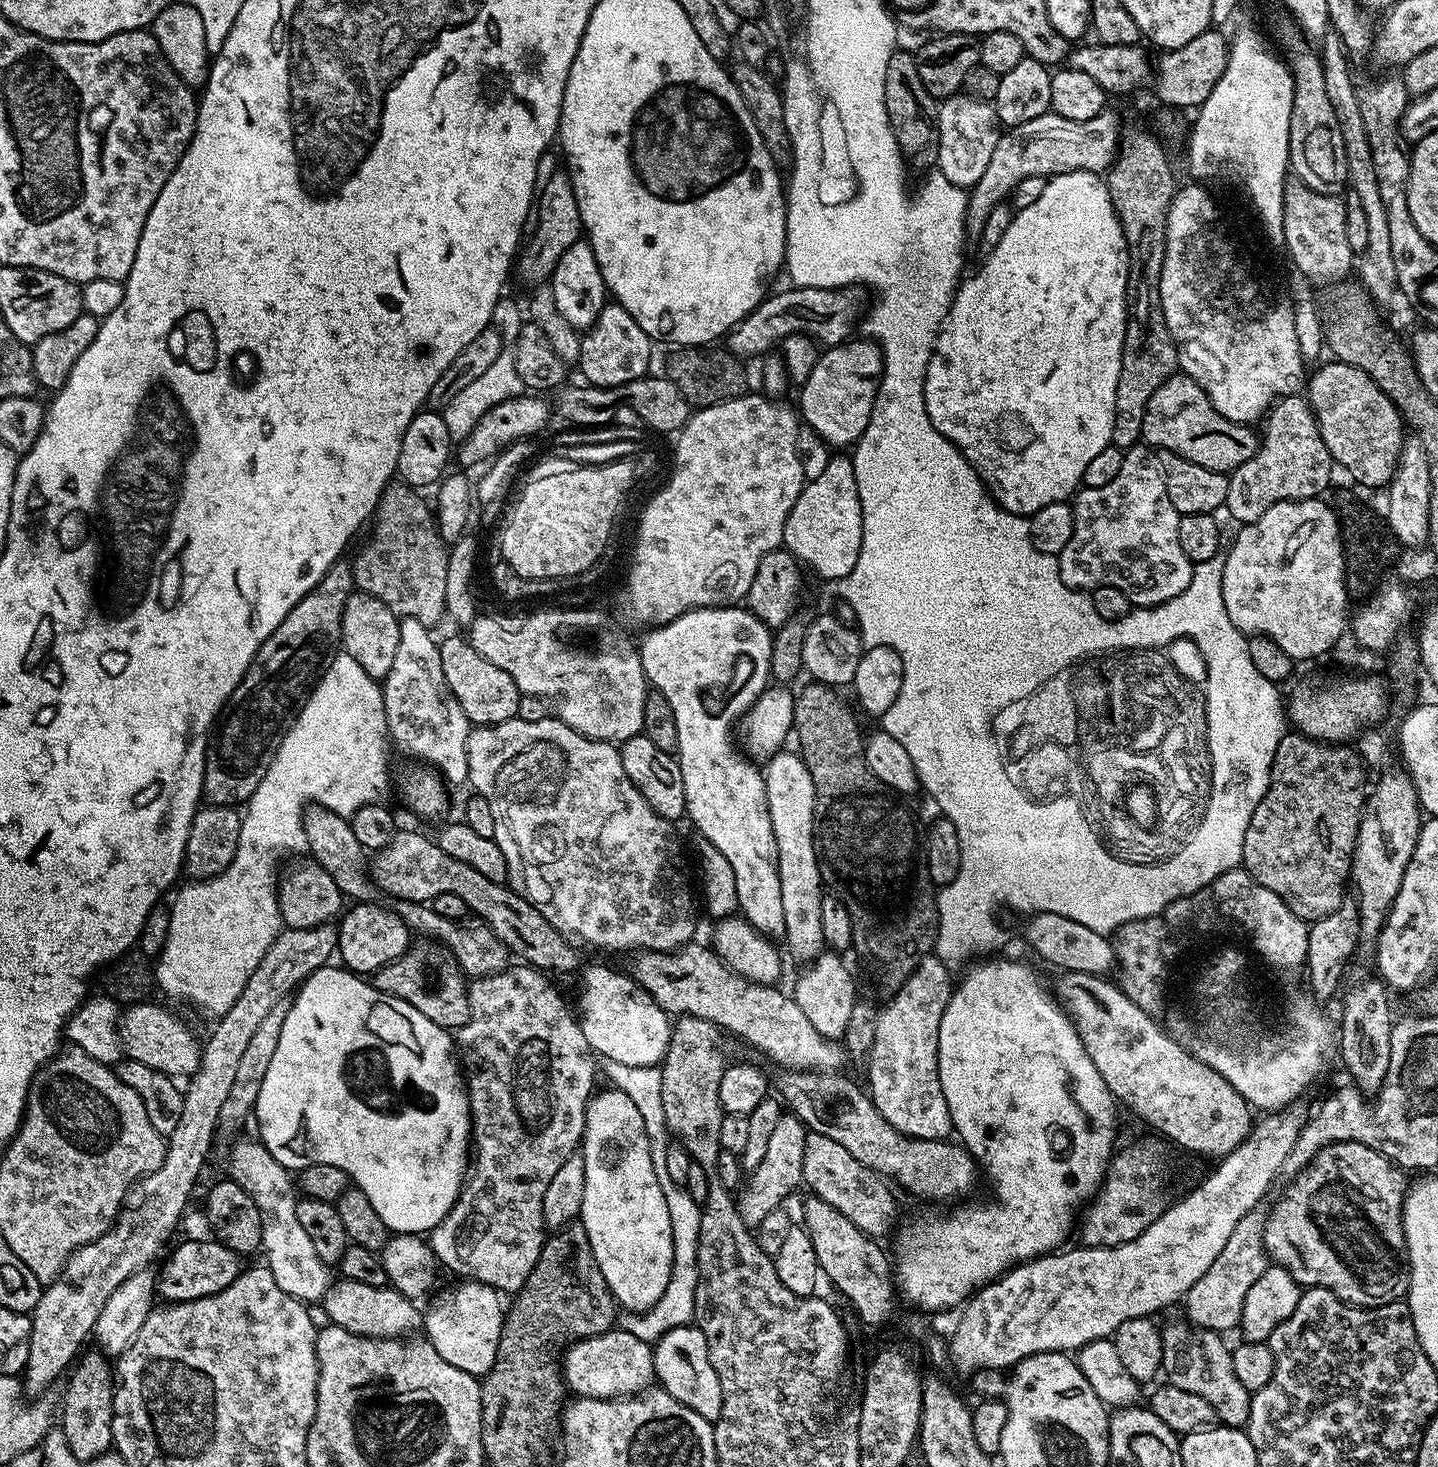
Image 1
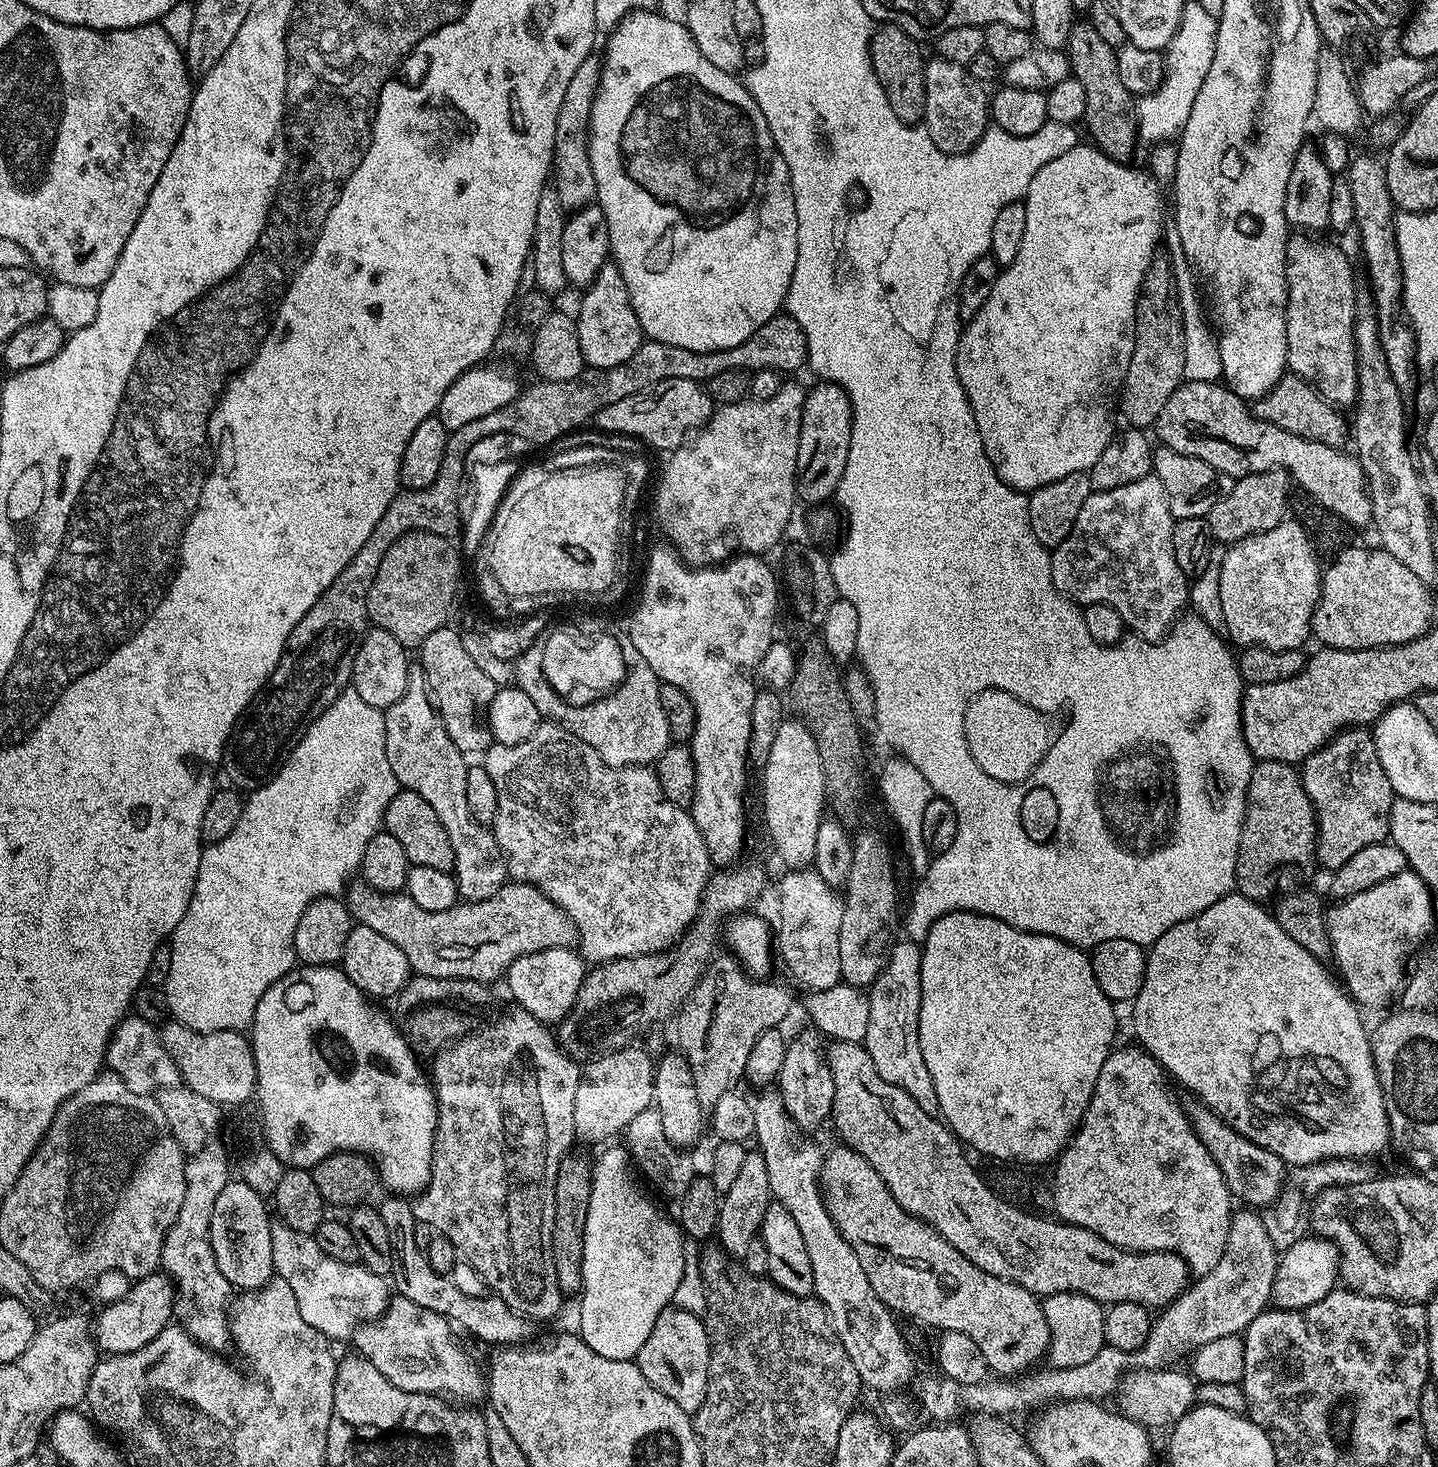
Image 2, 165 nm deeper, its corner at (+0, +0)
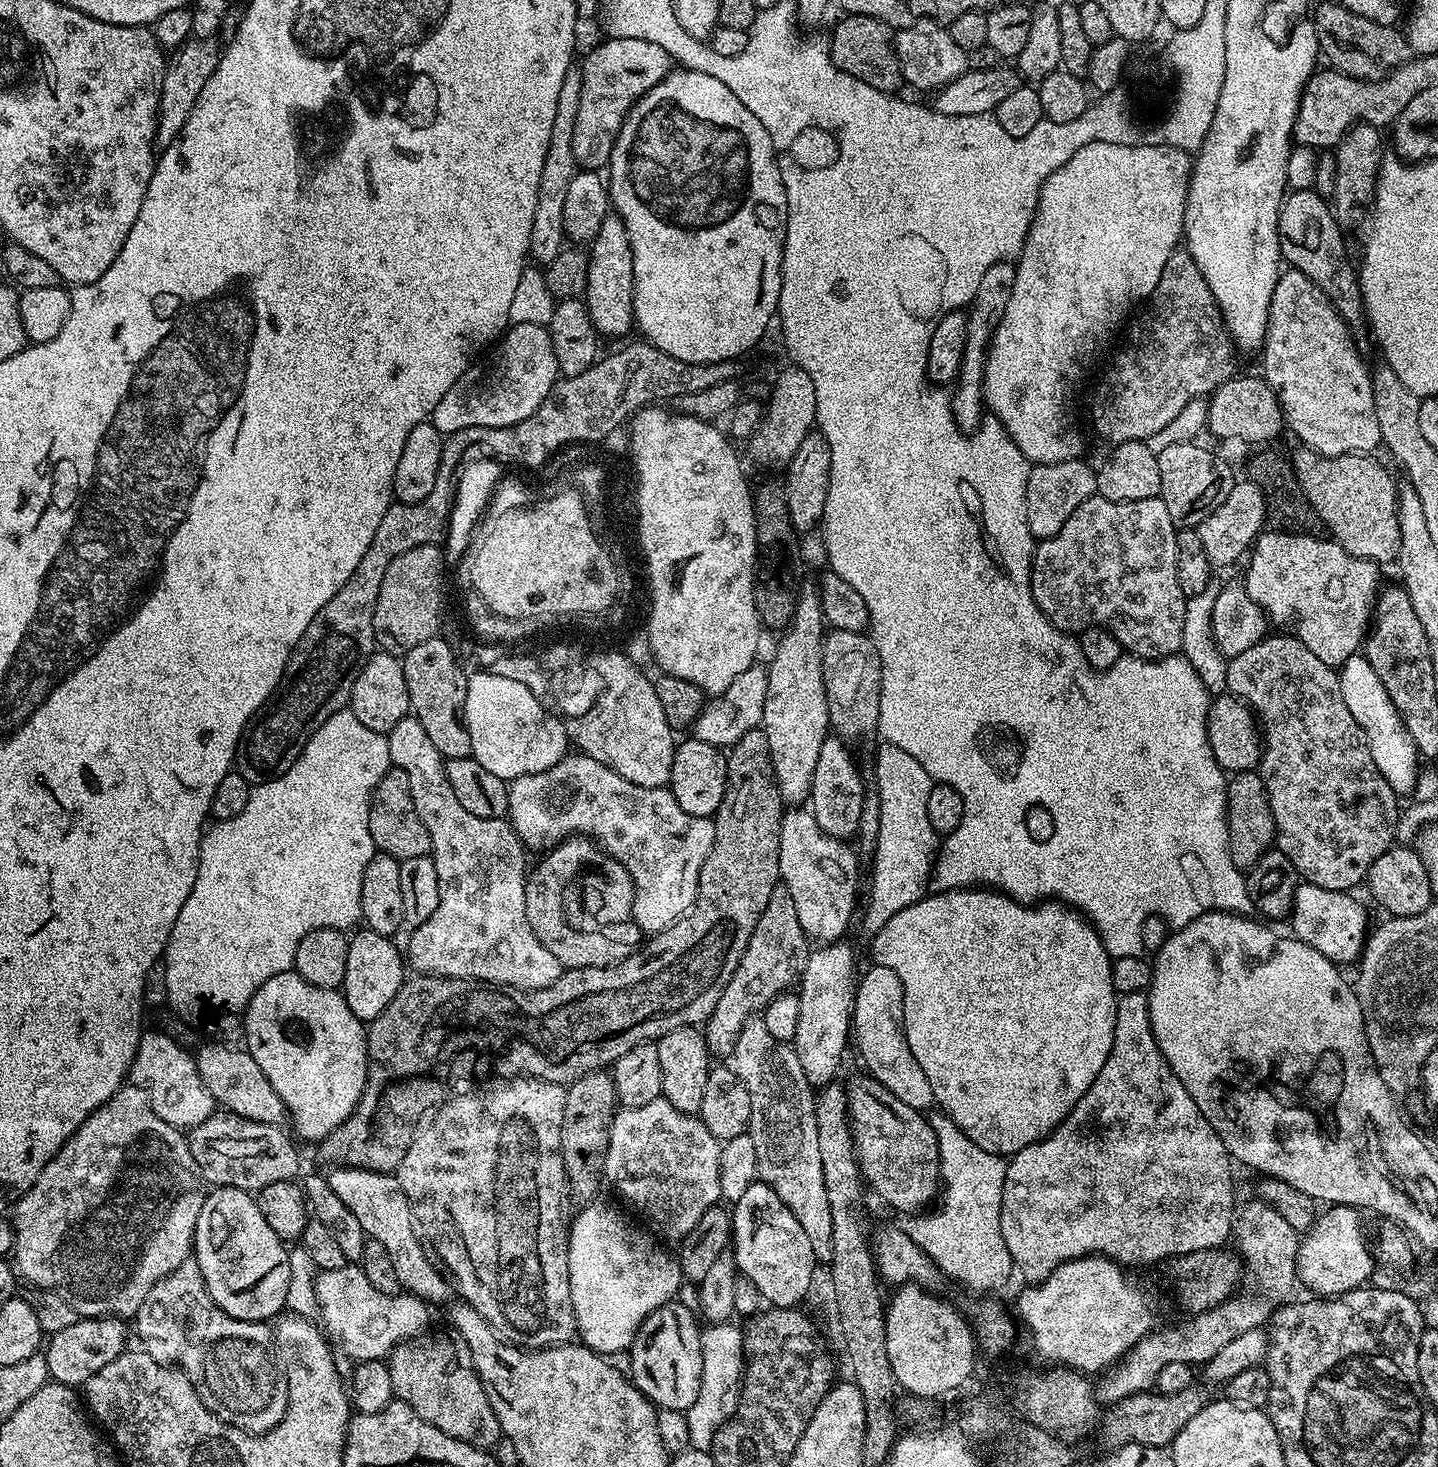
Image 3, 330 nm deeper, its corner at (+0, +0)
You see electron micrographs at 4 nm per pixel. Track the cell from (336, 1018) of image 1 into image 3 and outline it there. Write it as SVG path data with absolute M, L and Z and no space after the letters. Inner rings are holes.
M283 972L270 978L254 994L242 1013L246 1050L262 1066L262 1074L270 1078L270 1086L278 1090L278 1098L288 1107L290 1124L296 1127L295 1135L304 1140L325 1140L352 1111L368 1085L368 1033L365 1021L350 1010L343 991L323 988L306 982L295 972Z

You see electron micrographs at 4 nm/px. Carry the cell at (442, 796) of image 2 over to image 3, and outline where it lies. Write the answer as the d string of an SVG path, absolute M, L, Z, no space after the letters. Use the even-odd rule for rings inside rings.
M409 714L394 730L387 733L390 758L395 767L406 770L410 794L418 810L418 818L426 826L432 843L431 858L438 870L438 907L418 927L411 929L412 937L406 948L406 964L413 973L425 976L453 976L463 980L485 980L491 984L509 984L515 988L550 986L561 974L562 965L532 932L527 921L524 883L526 849L516 837L507 819L478 818L458 803L446 778L445 759L438 746L430 742L422 722Z

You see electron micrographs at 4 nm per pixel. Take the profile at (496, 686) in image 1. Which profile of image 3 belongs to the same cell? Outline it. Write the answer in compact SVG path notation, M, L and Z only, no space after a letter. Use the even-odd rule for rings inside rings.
M438 641L418 642L414 650L404 653L402 663L406 674L406 690L410 694L408 707L411 715L422 722L422 730L426 730L430 742L438 746L445 761L471 756L470 734L466 726L458 723L460 700L463 700L463 692L468 685L465 669L457 670L456 663L452 663L451 653Z

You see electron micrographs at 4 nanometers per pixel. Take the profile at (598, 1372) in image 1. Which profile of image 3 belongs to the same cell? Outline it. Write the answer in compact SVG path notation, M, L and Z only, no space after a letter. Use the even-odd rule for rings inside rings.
M332 1168L326 1177L331 1189L346 1202L347 1209L362 1224L367 1239L377 1240L382 1242L382 1246L386 1246L390 1253L390 1263L394 1265L394 1275L398 1277L401 1289L407 1295L416 1296L429 1306L447 1305L454 1296L453 1281L446 1278L445 1273L437 1267L433 1257L426 1251L421 1233L412 1219L412 1207L396 1175L361 1168Z

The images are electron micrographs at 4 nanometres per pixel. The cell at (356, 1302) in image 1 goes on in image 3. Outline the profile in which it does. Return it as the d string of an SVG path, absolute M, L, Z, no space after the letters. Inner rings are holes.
M447 1334L448 1336L428 1335L413 1336L397 1344L387 1357L390 1382L393 1383L393 1397L411 1406L423 1420L430 1422L430 1426L438 1426L438 1430L450 1434L450 1438L458 1438L476 1448L495 1449L495 1444L502 1440L500 1423L486 1398L486 1390L476 1373L467 1342L461 1336L452 1334Z

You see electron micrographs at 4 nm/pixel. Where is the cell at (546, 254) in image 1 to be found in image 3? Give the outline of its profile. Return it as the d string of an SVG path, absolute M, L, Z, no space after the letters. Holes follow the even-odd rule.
M639 38L605 39L597 48L590 49L584 64L579 65L582 98L578 98L578 118L574 118L574 158L584 170L600 170L607 165L628 111L639 96L658 86L674 68L671 54L655 42Z

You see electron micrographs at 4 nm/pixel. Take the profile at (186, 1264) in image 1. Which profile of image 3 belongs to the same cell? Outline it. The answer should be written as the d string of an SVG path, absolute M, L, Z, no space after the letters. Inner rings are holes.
M94 1316L91 1318L78 1318L74 1326L66 1326L66 1330L58 1330L51 1333L49 1342L46 1344L45 1360L48 1363L48 1375L57 1384L69 1386L83 1386L88 1379L102 1366L110 1366L114 1358L118 1358L126 1351L124 1344L130 1336L128 1328L123 1319L118 1316Z

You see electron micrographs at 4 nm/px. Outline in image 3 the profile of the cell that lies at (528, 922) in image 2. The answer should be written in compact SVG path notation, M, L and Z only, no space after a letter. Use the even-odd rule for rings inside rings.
M568 837L545 856L525 879L527 921L565 969L605 968L641 947L642 933L631 909L633 880L624 866L589 837ZM595 908L624 910L618 916L600 916Z

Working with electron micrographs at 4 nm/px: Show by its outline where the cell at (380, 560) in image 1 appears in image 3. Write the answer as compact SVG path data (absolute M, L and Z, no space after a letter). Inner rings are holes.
M423 544L414 546L414 550L406 550L406 554L398 554L390 566L386 566L386 578L382 578L382 590L378 590L378 602L372 611L374 634L377 645L393 656L403 657L405 652L414 650L418 642L426 642L427 636L436 628L440 614L440 585L445 582L446 561L445 553L440 544Z

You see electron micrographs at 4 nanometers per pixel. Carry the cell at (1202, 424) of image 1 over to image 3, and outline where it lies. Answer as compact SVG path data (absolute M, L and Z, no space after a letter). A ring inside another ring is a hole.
M1303 446L1297 447L1296 453L1291 453L1290 459L1292 462L1292 469L1296 472L1296 477L1298 482L1302 486L1302 490L1306 494L1306 498L1310 502L1310 506L1319 514L1320 523L1326 529L1329 528L1331 535L1334 537L1337 544L1342 545L1343 548L1350 554L1354 554L1358 558L1363 560L1373 560L1378 566L1385 566L1397 559L1400 554L1400 531L1398 530L1398 506L1400 505L1396 501L1396 493L1398 491L1398 486L1396 482L1392 482L1392 476L1379 464L1375 459L1377 458L1372 454L1361 454L1358 456L1323 456L1317 452L1312 451L1311 448L1305 448Z

